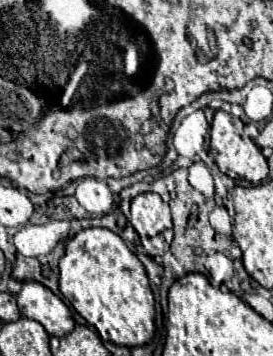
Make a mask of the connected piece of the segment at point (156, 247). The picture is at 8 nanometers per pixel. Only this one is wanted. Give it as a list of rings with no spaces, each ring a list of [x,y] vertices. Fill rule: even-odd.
[[[162,234],[152,238],[141,238],[141,244],[151,257],[162,256],[169,248]]]

